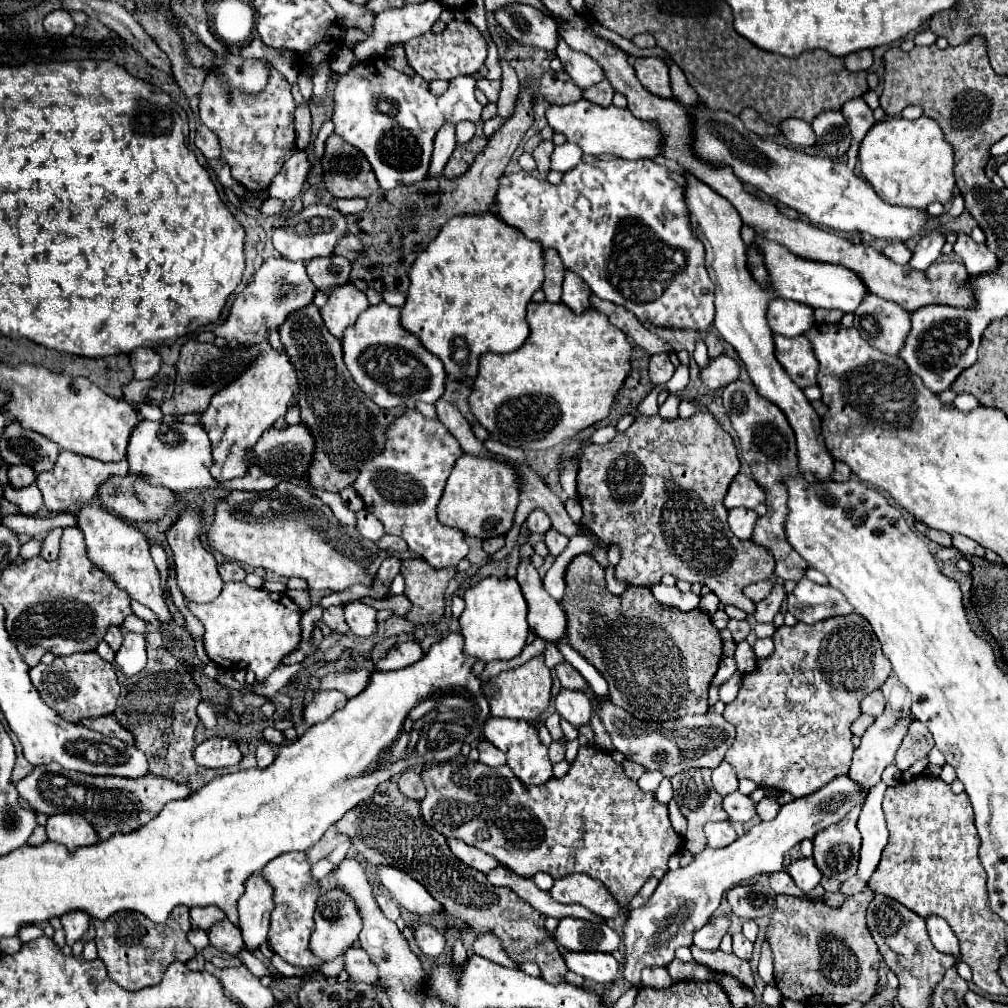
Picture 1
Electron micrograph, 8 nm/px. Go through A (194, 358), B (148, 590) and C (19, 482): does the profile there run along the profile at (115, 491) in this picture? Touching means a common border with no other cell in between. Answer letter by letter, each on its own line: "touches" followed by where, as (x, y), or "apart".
A: apart
B: touches (105, 508)
C: apart

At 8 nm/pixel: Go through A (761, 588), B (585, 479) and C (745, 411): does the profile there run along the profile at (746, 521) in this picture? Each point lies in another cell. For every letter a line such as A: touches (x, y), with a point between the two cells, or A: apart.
A: apart
B: touches (732, 531)
C: touches (753, 528)

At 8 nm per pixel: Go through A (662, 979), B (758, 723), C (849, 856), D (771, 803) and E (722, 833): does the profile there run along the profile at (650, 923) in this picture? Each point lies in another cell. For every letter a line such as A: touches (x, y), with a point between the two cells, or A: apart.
A: touches (645, 968)
B: touches (821, 786)
C: touches (836, 822)
D: touches (774, 817)
E: touches (723, 846)

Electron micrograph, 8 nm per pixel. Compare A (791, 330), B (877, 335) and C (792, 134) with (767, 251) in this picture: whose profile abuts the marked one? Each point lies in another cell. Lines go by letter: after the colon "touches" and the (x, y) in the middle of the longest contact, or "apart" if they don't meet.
A: touches (796, 301)
B: touches (860, 303)
C: apart

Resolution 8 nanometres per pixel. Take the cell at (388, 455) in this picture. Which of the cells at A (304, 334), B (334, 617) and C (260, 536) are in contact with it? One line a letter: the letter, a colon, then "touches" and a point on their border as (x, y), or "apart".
A: touches (382, 447)
B: apart
C: touches (414, 553)

